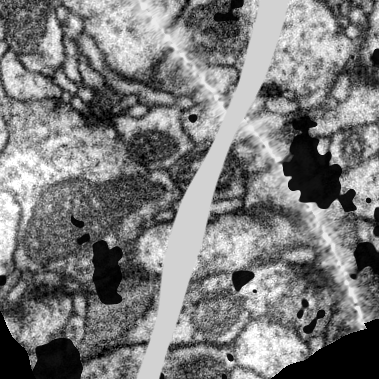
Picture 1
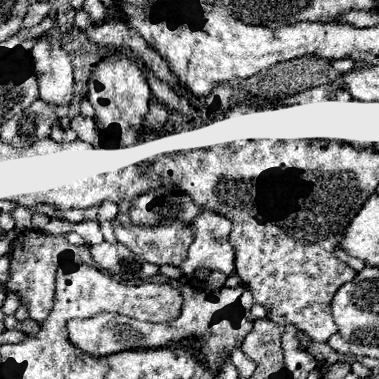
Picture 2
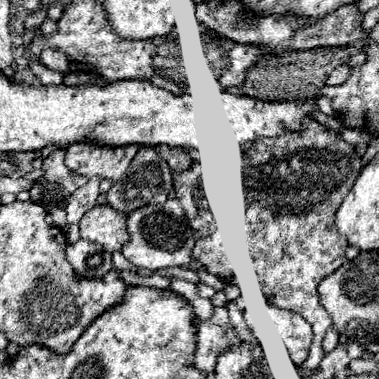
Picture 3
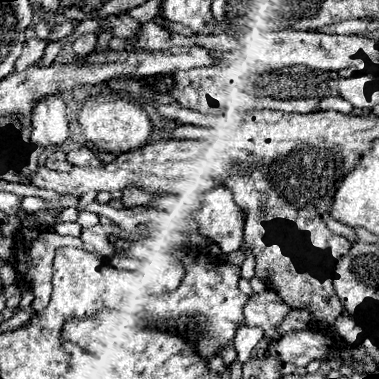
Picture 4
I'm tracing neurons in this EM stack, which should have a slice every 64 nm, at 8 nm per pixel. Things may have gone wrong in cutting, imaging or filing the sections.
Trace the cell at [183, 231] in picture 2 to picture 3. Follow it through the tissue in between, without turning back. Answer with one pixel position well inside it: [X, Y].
[101, 225]

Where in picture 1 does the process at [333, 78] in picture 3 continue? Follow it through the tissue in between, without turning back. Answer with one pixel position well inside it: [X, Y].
[74, 331]

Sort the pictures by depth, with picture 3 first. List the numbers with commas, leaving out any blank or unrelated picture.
3, 1, 2, 4

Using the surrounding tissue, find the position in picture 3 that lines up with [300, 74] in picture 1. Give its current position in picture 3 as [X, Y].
[27, 233]

